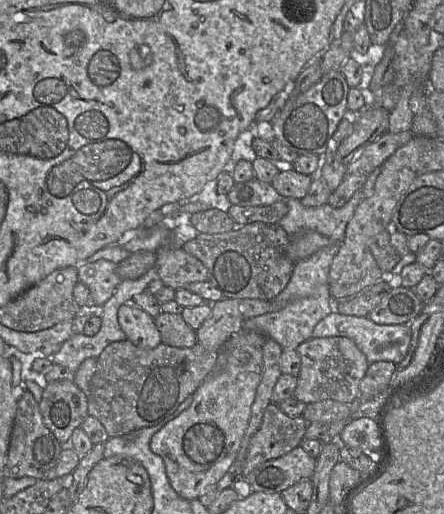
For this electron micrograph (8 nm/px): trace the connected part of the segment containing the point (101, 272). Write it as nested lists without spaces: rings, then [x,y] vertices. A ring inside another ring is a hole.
[[[108,260],[82,263],[76,268],[79,281],[88,288],[98,306],[107,302],[120,284],[117,268],[117,264]]]

